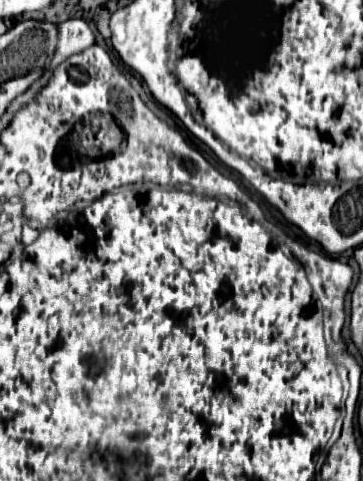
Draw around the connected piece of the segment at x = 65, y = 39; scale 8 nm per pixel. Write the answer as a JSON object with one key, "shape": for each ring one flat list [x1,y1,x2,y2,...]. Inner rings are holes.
{"shape":[[68,19,68,21,60,23,58,25,58,43,56,43,56,51,54,51,54,57,50,63,50,71,46,71,47,76,52,75,53,70,64,62,64,59,90,47,90,43,94,43,94,33,86,25,86,21]]}

